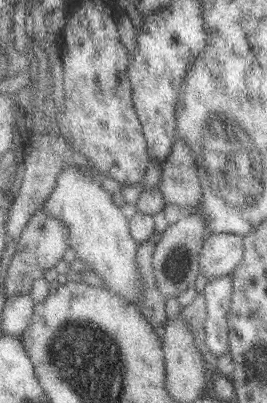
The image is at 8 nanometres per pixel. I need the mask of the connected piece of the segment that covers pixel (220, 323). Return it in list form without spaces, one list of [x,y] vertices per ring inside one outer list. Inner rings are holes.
[[[228,275],[210,279],[201,292],[206,305],[204,344],[211,355],[228,352],[227,314],[231,301],[231,278]]]

